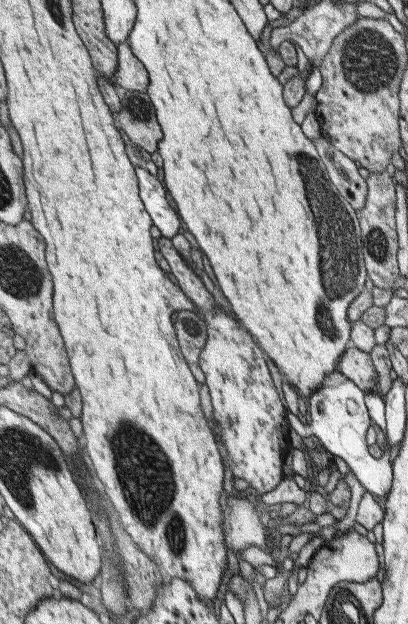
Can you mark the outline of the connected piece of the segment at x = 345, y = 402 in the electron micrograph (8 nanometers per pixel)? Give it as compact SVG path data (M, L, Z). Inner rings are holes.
M350 380L336 387L320 387L306 398L303 411L308 418L308 428L320 442L320 448L333 456L342 458L349 466L356 481L362 485L366 493L384 496L390 491L392 473L387 454L373 458L366 445L366 429L370 426L370 418L364 404L365 393Z

